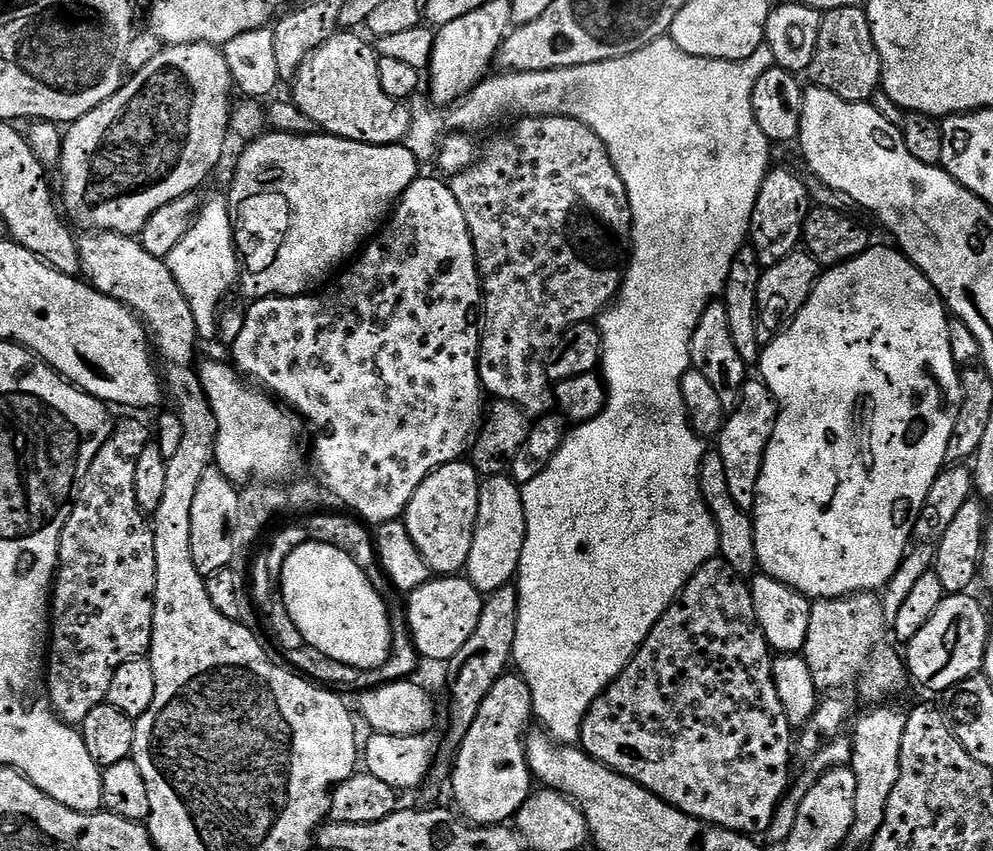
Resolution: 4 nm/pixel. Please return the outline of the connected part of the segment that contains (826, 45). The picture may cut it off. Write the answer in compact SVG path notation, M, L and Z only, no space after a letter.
M843 8L823 13L818 30L818 46L806 73L818 88L825 88L846 102L862 104L871 101L881 87L880 55L874 46L868 14L864 8Z

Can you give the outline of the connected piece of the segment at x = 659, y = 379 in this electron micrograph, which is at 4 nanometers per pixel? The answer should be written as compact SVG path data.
M661 38L650 42L646 46L642 46L642 50L638 50L634 54L626 54L622 58L614 58L613 60L603 60L602 62L594 62L593 64L587 64L586 66L574 66L573 68L559 68L558 70L542 70L541 72L506 72L503 70L497 71L495 74L489 74L468 93L467 96L462 100L457 100L455 104L444 107L444 106L433 106L427 99L423 100L423 95L417 94L412 97L411 100L407 101L408 111L412 113L410 118L410 130L405 134L402 141L404 147L410 150L410 154L414 154L414 158L417 162L424 162L424 160L435 161L437 159L440 145L453 134L472 134L475 133L475 128L484 128L488 123L491 122L495 116L500 116L503 112L524 112L525 117L530 116L568 116L571 120L577 120L582 122L588 127L593 134L601 140L606 146L606 150L610 154L610 158L614 162L614 166L618 170L618 174L622 178L622 182L626 186L626 194L628 195L628 201L630 202L630 210L632 211L632 239L630 241L630 257L632 261L627 261L626 267L622 272L622 279L620 281L620 291L615 300L612 301L611 305L604 309L598 317L598 327L600 329L600 337L604 343L604 354L602 357L602 379L604 382L605 389L608 394L608 402L604 405L604 408L598 415L595 416L590 422L585 424L577 424L565 435L563 442L560 443L560 449L554 454L554 458L550 458L550 466L546 466L546 470L542 470L542 474L538 474L538 478L530 478L528 484L523 485L522 488L522 506L524 507L524 513L526 514L526 542L522 546L522 558L520 559L520 568L516 572L516 579L514 581L516 586L516 593L520 595L518 598L518 630L514 634L514 650L512 651L512 658L514 661L514 668L519 675L523 676L524 681L530 686L530 694L532 695L532 710L537 721L541 720L543 731L549 733L553 740L566 744L569 746L579 745L580 742L580 727L582 722L586 718L586 714L590 710L590 706L600 695L607 690L614 681L620 677L622 670L626 670L626 666L634 658L634 654L642 646L644 639L650 634L650 630L654 630L654 626L658 622L658 618L662 618L662 614L666 614L666 610L676 600L676 596L686 586L686 582L690 582L690 578L698 571L699 568L704 565L708 560L717 559L720 551L720 535L718 534L718 526L716 520L712 516L712 512L708 509L708 504L702 498L702 490L700 489L700 466L704 463L706 455L706 447L704 448L705 441L701 437L696 435L692 425L688 423L688 411L684 405L684 399L682 398L682 390L680 389L680 379L689 372L693 367L691 360L691 340L692 335L695 332L695 328L699 324L699 320L703 316L703 312L707 310L708 305L713 303L723 293L724 287L726 286L726 278L730 274L730 266L734 262L734 258L740 253L740 249L745 247L746 241L749 239L749 232L751 230L751 215L754 214L755 202L758 200L759 191L762 190L763 180L767 178L770 171L770 164L768 159L772 156L774 151L773 145L766 138L766 134L762 134L762 130L758 127L758 122L754 122L754 106L752 105L752 95L754 94L754 82L758 82L758 78L762 78L762 74L766 74L766 70L770 70L774 67L776 59L774 54L768 47L759 48L754 50L754 54L750 54L750 58L745 60L711 60L710 58L698 58L697 56L690 56L686 54L686 50L682 50L676 45L670 38Z

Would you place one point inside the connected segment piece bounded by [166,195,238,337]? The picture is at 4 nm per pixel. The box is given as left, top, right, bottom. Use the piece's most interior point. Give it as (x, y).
(205, 264)

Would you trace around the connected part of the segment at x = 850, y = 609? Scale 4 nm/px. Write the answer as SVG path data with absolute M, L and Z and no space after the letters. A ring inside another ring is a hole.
M856 592L852 596L839 596L833 600L817 600L810 610L810 630L806 630L803 658L806 666L810 666L810 678L814 678L814 686L818 690L840 690L856 684L860 696L872 706L885 703L887 696L900 692L910 677L905 661L884 641L886 621L884 619L884 602L876 592Z

